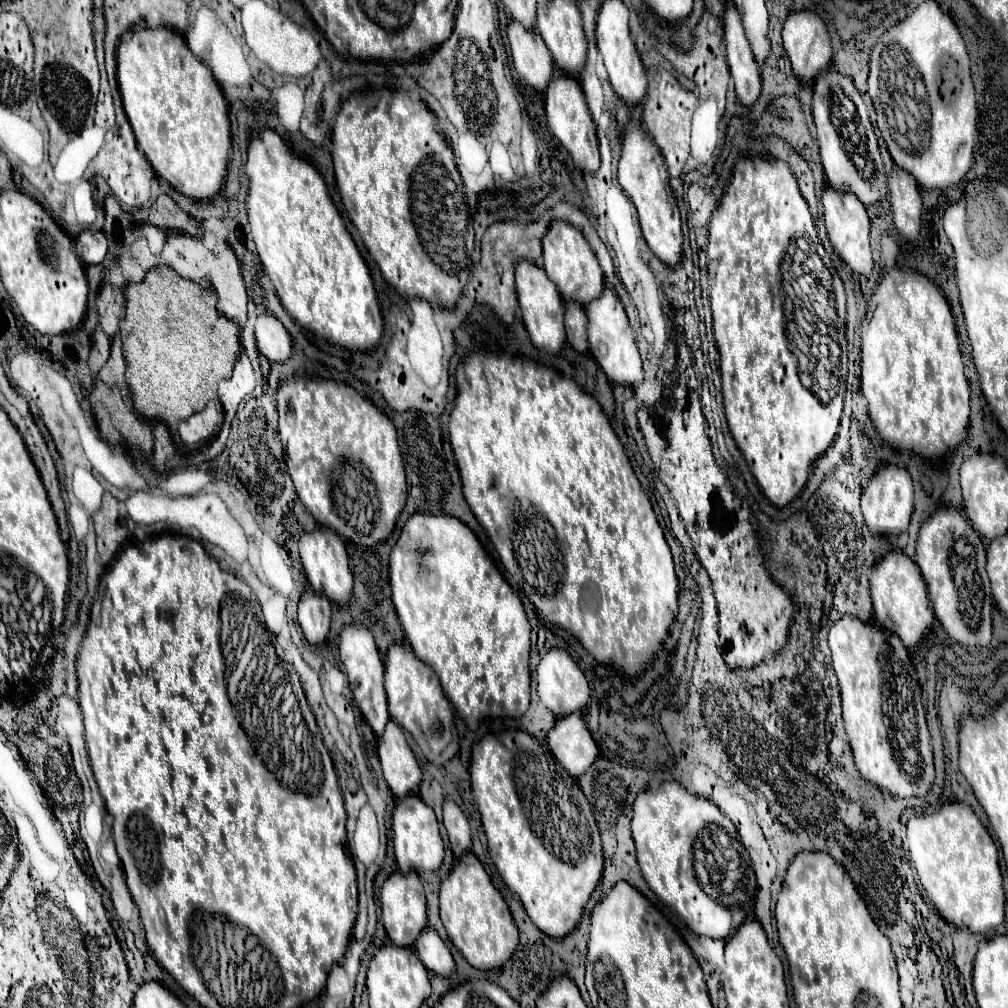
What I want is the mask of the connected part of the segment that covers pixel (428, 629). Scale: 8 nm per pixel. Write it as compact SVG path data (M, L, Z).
M412 514L390 554L392 602L416 656L434 668L458 714L476 730L480 718L518 718L530 704L530 622L520 598L504 580L474 532L454 516Z

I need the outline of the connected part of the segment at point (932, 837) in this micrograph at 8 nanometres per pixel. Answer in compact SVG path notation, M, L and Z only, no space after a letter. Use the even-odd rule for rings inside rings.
M948 802L934 814L908 820L908 850L920 876L920 886L934 902L940 916L956 928L992 932L1004 920L1004 888L998 866L998 848L964 802Z

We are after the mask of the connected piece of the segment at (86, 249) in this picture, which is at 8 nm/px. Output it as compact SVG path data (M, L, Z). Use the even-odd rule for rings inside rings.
M82 230L76 238L76 254L86 264L100 264L108 254L108 238L100 230Z

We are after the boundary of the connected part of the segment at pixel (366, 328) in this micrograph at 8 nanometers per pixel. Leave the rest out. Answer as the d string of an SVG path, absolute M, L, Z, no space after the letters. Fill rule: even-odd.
M264 128L252 136L248 144L246 176L250 180L246 208L256 252L288 314L316 336L322 336L328 342L340 344L348 350L366 350L378 344L384 332L384 320L368 264L360 256L350 232L346 230L320 172L310 162L298 158L274 130Z

